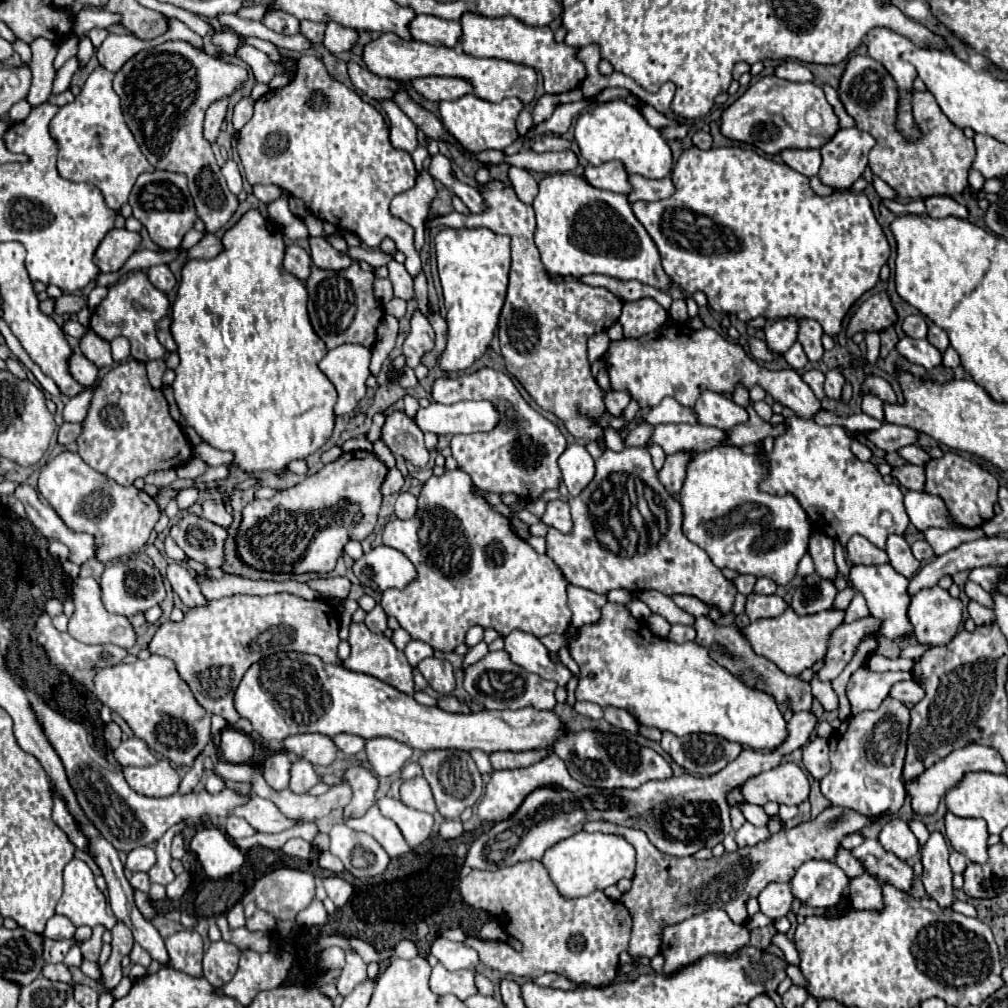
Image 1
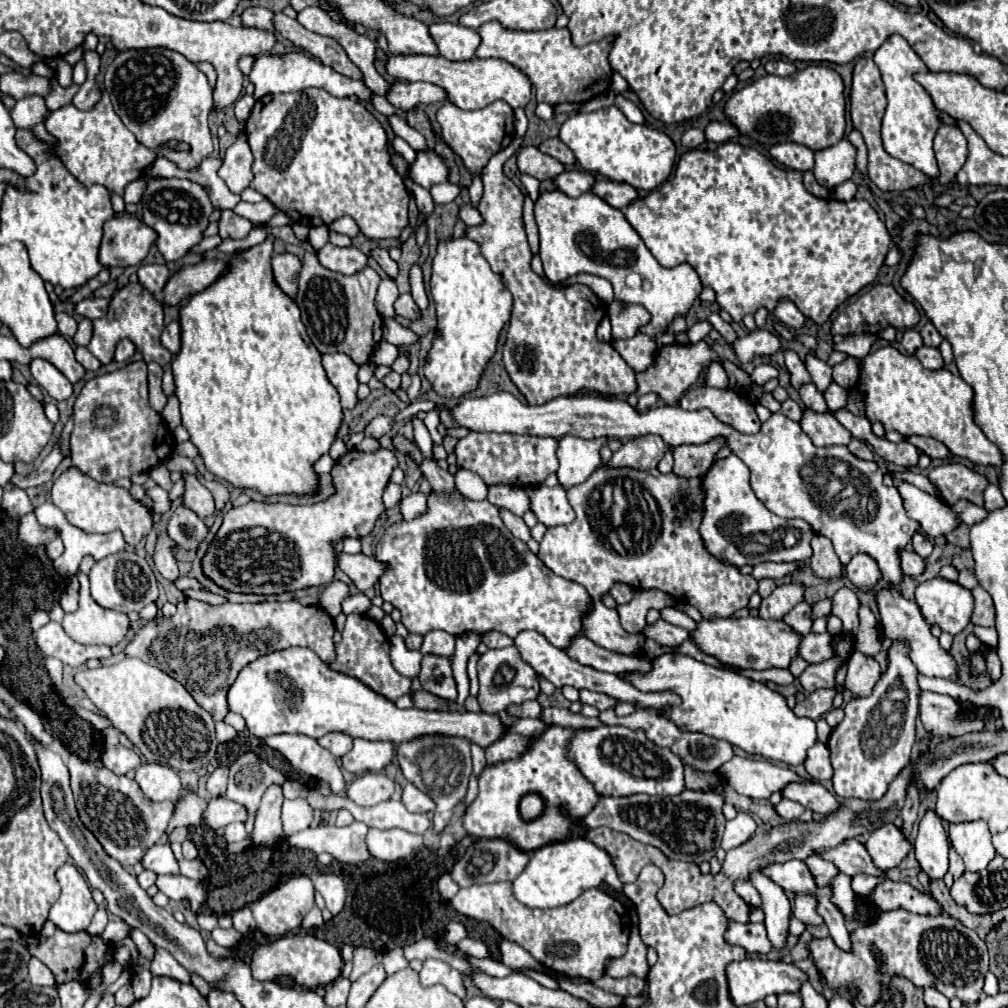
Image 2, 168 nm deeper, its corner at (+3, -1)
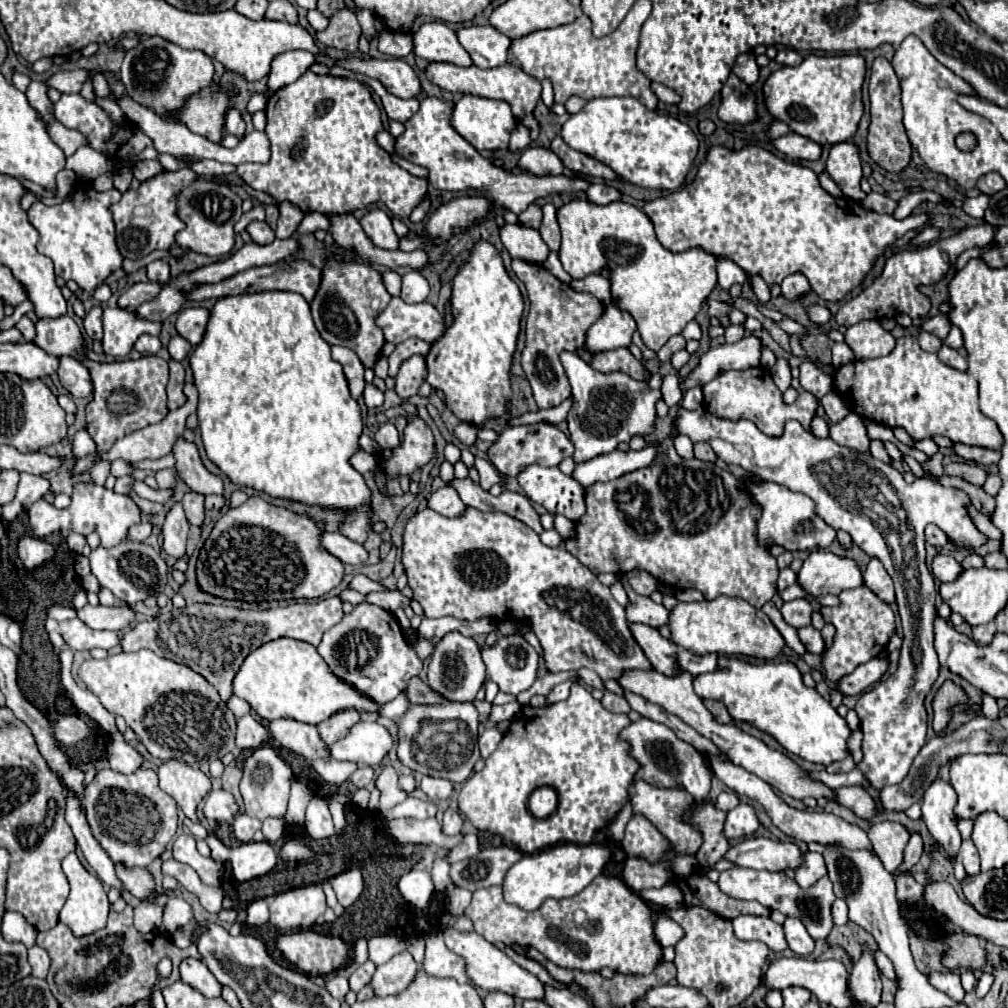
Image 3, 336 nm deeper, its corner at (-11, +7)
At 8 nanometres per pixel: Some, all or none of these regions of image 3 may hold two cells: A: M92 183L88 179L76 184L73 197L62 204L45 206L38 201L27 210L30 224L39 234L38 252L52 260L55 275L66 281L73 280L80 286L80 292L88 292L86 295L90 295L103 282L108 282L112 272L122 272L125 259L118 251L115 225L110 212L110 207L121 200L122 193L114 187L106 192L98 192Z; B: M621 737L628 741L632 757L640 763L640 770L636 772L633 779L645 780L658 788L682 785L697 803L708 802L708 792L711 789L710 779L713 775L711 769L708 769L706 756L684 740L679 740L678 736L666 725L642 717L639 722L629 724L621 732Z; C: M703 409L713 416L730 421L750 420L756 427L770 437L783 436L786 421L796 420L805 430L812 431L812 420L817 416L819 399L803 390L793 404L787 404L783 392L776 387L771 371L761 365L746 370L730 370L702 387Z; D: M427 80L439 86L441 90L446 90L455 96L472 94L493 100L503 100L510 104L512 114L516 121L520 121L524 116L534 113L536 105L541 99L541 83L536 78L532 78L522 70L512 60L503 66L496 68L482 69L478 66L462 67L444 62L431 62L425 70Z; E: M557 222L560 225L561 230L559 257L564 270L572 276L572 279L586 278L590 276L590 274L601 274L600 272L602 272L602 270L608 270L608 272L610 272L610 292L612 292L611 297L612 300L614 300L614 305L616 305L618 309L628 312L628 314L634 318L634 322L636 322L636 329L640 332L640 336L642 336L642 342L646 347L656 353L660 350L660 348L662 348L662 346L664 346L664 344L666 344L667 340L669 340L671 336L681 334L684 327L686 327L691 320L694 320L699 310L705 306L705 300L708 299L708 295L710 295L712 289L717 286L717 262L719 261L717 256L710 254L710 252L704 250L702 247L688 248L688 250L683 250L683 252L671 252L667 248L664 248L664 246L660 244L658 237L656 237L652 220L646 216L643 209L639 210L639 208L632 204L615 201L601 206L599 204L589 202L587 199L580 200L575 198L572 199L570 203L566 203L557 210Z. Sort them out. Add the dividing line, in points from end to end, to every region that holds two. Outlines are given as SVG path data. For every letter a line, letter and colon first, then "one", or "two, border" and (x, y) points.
A: one
B: one
C: one
D: one
E: one

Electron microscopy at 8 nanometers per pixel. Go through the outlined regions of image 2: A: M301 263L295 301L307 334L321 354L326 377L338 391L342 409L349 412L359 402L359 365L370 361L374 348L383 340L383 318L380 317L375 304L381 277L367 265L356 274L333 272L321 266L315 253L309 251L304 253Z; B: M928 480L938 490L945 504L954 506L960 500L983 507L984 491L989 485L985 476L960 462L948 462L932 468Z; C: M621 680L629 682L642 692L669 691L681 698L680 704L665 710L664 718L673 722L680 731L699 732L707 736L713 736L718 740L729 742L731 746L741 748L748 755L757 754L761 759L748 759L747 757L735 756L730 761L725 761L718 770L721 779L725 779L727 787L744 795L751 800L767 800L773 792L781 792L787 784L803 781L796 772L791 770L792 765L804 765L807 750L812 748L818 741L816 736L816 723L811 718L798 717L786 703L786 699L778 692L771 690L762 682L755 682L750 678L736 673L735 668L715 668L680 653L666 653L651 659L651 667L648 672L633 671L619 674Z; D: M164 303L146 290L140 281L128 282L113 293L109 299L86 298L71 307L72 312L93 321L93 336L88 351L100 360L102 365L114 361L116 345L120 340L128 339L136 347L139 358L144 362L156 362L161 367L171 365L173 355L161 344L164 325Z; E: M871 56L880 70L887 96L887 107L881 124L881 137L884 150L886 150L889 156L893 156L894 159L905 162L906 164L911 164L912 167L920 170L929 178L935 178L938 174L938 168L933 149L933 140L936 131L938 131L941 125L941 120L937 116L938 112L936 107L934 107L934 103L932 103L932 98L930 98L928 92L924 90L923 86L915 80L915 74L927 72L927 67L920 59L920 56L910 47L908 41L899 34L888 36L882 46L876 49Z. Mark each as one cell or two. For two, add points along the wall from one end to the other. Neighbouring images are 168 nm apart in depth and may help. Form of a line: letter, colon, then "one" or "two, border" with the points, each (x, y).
A: two, border (321, 355), (328, 352), (346, 353), (358, 365)
B: one
C: two, border (761, 758), (775, 762), (789, 766)
D: two, border (109, 299), (105, 313), (101, 317), (92, 320)
E: one

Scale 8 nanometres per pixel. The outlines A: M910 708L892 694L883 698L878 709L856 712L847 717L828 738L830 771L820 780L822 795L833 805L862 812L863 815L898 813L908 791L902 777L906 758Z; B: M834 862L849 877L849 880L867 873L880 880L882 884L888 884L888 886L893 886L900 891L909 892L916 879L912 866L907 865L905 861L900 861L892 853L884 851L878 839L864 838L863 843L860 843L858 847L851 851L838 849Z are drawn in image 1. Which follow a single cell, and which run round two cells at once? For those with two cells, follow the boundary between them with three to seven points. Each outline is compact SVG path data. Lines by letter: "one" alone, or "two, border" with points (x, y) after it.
A: one
B: two, border (850, 851), (850, 854), (862, 864), (866, 872)

